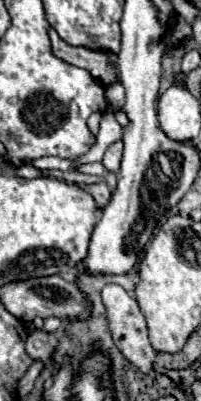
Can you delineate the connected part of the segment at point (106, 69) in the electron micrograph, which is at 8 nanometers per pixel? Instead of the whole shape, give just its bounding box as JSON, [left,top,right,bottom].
[49,30,119,84]

